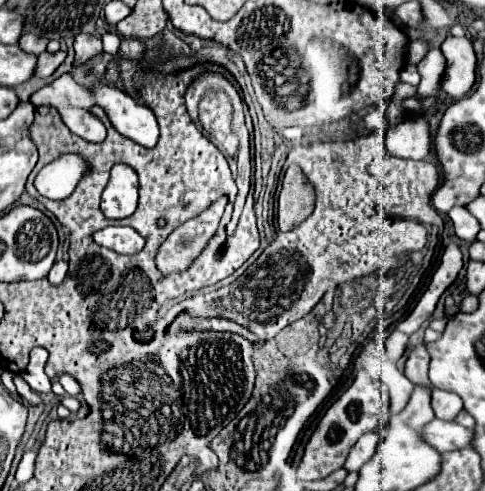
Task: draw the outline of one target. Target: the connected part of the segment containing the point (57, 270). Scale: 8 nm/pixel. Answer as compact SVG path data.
M60 260L60 262L56 262L56 264L52 266L52 270L50 270L50 274L48 274L48 280L50 280L52 284L60 284L60 282L64 280L66 272L68 272L68 262L66 262L66 260Z

